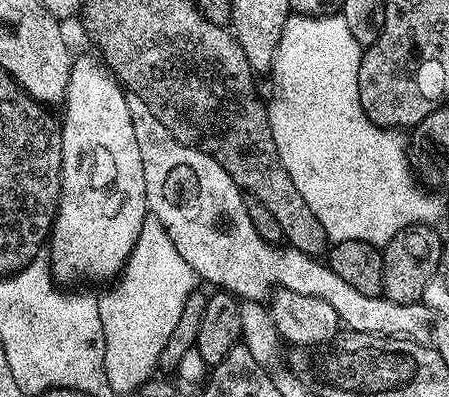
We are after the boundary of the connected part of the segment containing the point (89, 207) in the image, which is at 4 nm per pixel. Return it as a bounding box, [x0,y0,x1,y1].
[52,56,148,277]

